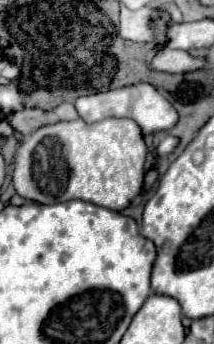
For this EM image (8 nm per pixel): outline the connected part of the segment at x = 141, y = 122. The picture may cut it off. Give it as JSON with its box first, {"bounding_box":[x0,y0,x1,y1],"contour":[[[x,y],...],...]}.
{"bounding_box":[76,82,180,136],"contour":[[[146,82],[136,84],[136,86],[124,86],[124,88],[82,96],[82,98],[76,100],[76,106],[78,106],[80,118],[84,122],[88,122],[88,124],[100,122],[100,120],[112,118],[112,116],[116,116],[116,118],[132,118],[142,128],[142,136],[170,130],[170,128],[174,128],[178,124],[178,118],[180,118],[176,108],[152,84],[146,84]]]}

